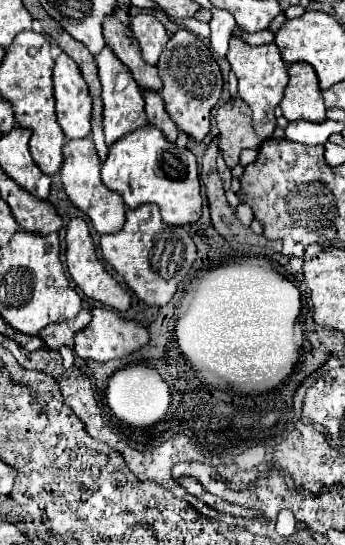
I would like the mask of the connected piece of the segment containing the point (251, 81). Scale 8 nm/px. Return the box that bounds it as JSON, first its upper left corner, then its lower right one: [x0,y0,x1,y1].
[227,38,289,140]

